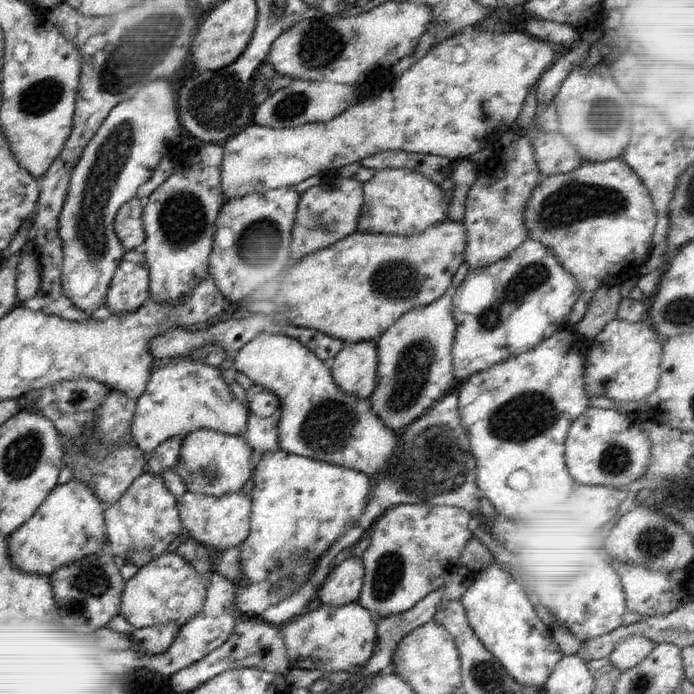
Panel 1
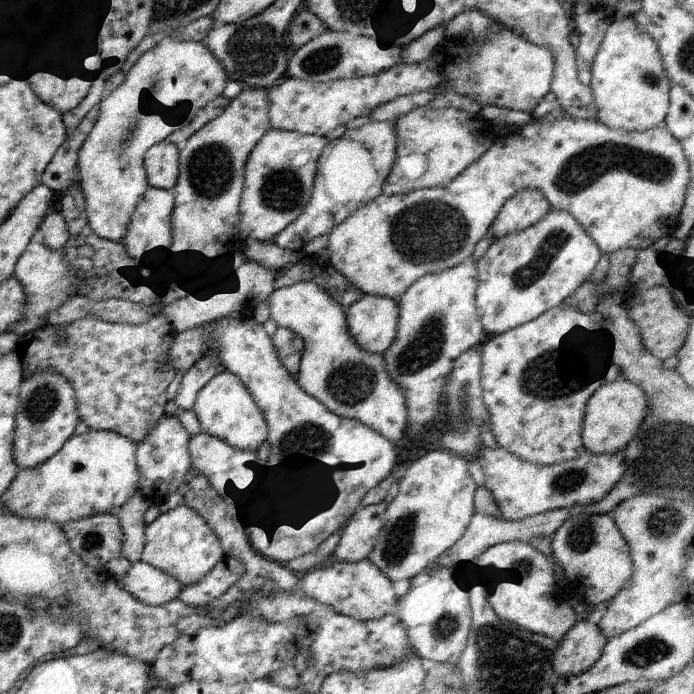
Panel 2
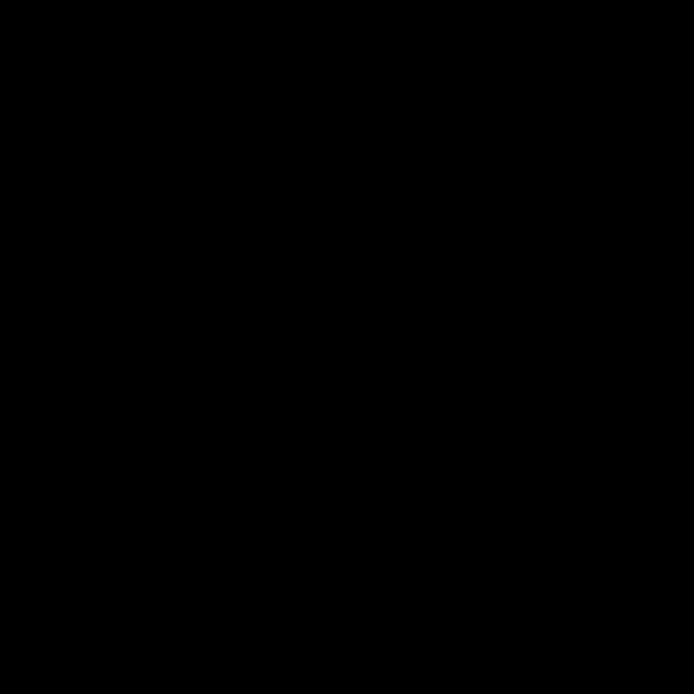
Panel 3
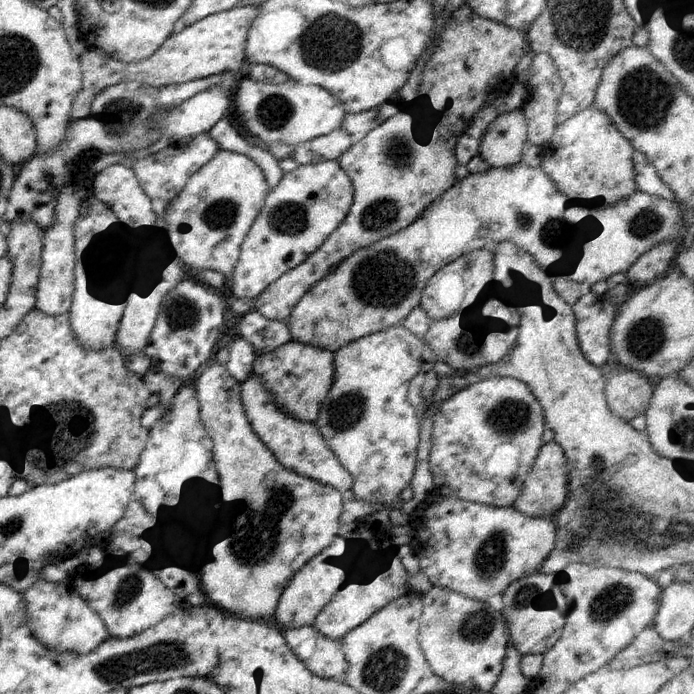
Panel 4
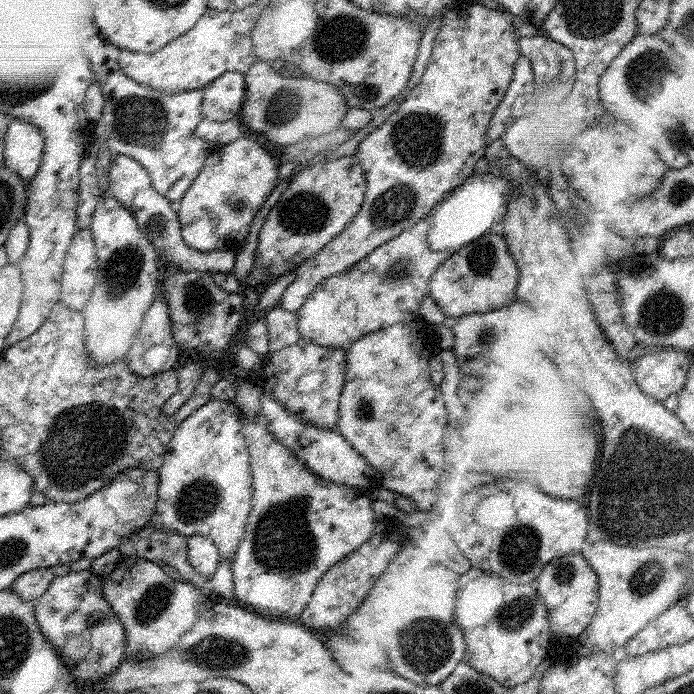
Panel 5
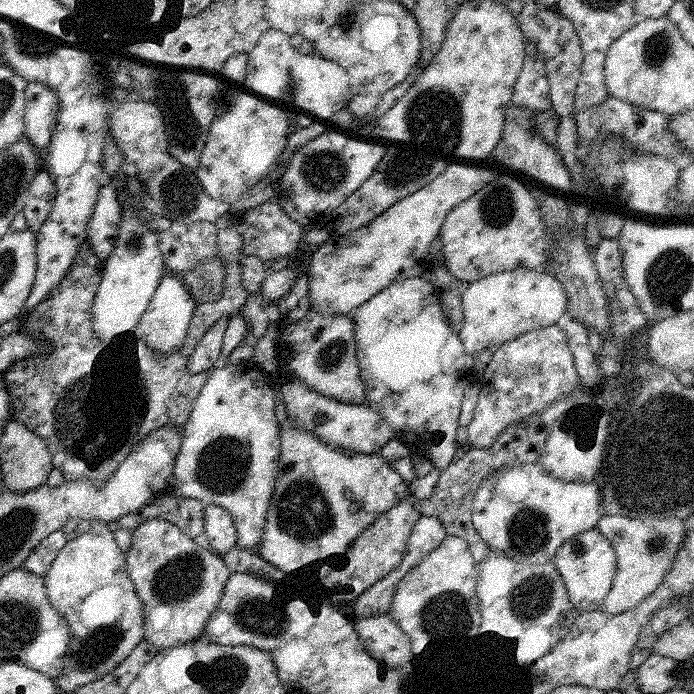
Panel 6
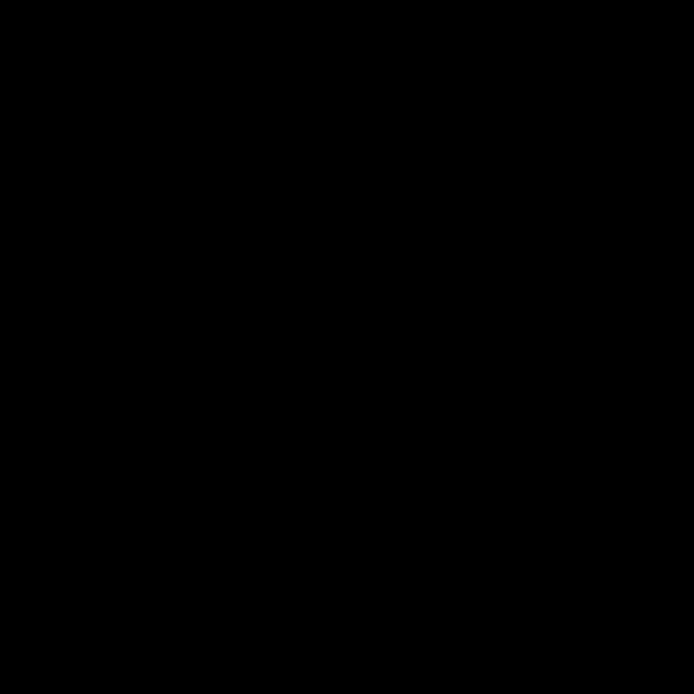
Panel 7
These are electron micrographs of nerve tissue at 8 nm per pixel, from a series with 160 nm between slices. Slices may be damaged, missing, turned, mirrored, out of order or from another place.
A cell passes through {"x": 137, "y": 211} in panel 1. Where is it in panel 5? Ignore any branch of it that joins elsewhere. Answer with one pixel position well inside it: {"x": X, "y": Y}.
{"x": 129, "y": 181}

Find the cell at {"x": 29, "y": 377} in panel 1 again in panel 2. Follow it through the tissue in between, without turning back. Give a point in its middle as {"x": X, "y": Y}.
{"x": 49, "y": 281}

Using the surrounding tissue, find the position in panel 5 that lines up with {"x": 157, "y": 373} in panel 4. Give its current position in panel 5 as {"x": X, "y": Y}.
{"x": 181, "y": 370}

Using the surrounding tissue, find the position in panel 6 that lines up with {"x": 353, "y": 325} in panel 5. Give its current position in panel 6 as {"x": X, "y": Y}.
{"x": 375, "y": 283}

